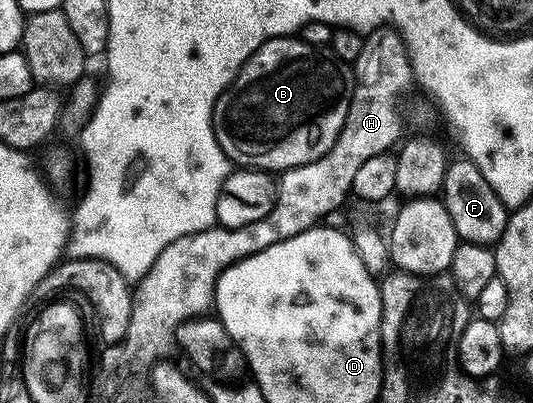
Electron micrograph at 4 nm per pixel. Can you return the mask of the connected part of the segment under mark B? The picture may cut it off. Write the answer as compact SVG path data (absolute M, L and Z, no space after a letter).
M298 36L270 38L240 68L229 88L216 100L214 135L231 163L242 168L285 172L320 160L320 156L336 144L353 95L354 80L347 63L338 61L325 49L310 46Z

